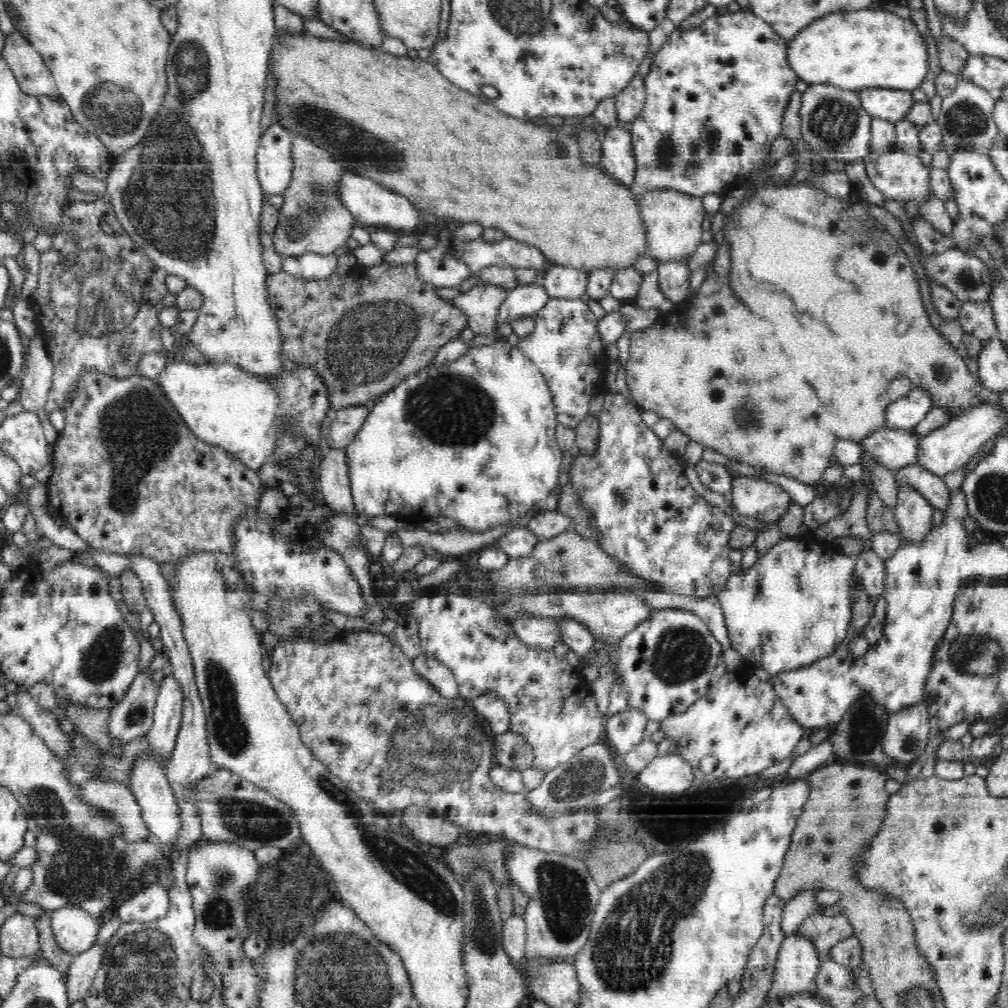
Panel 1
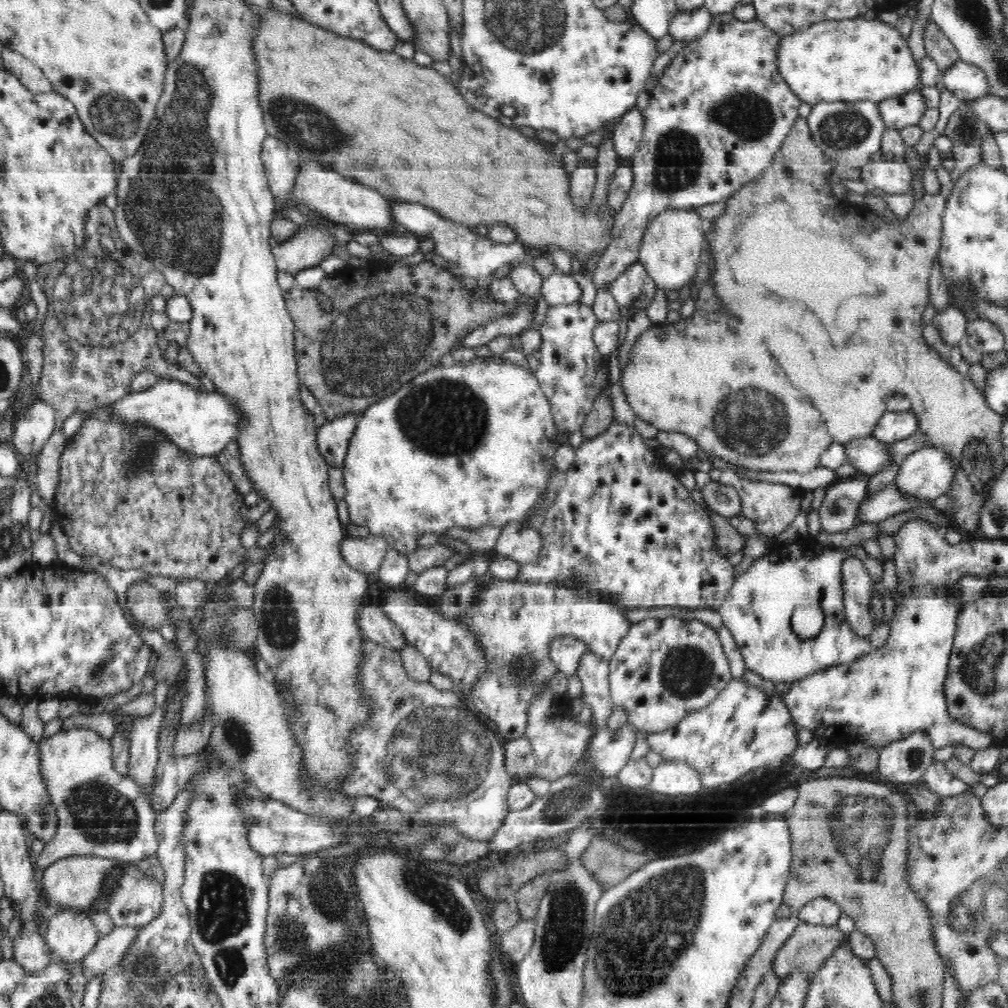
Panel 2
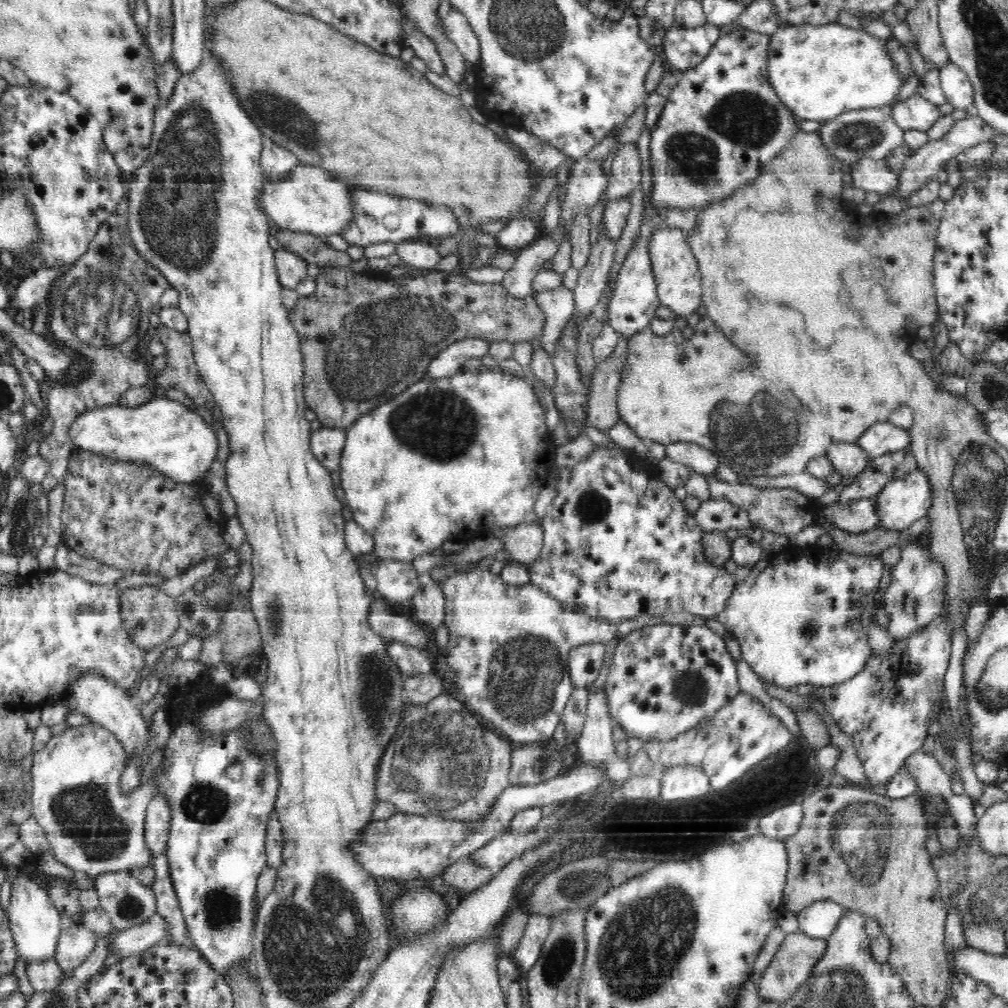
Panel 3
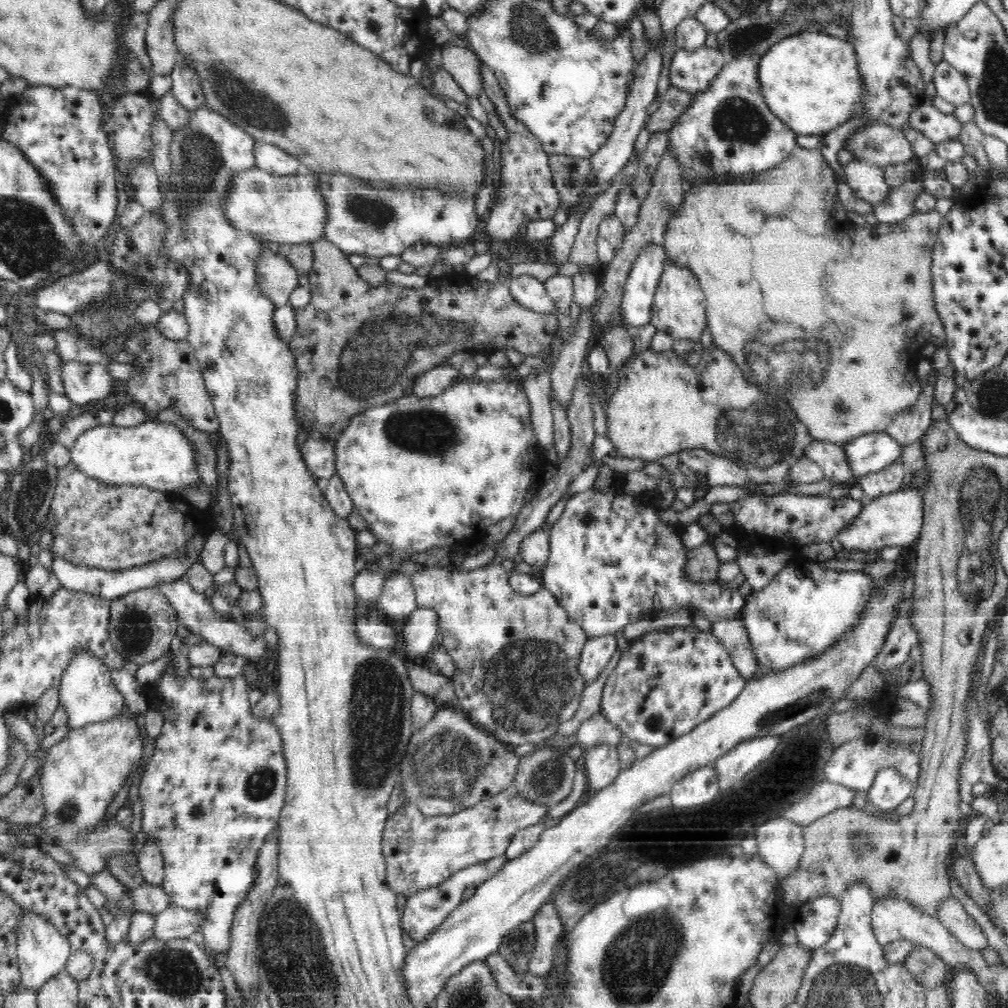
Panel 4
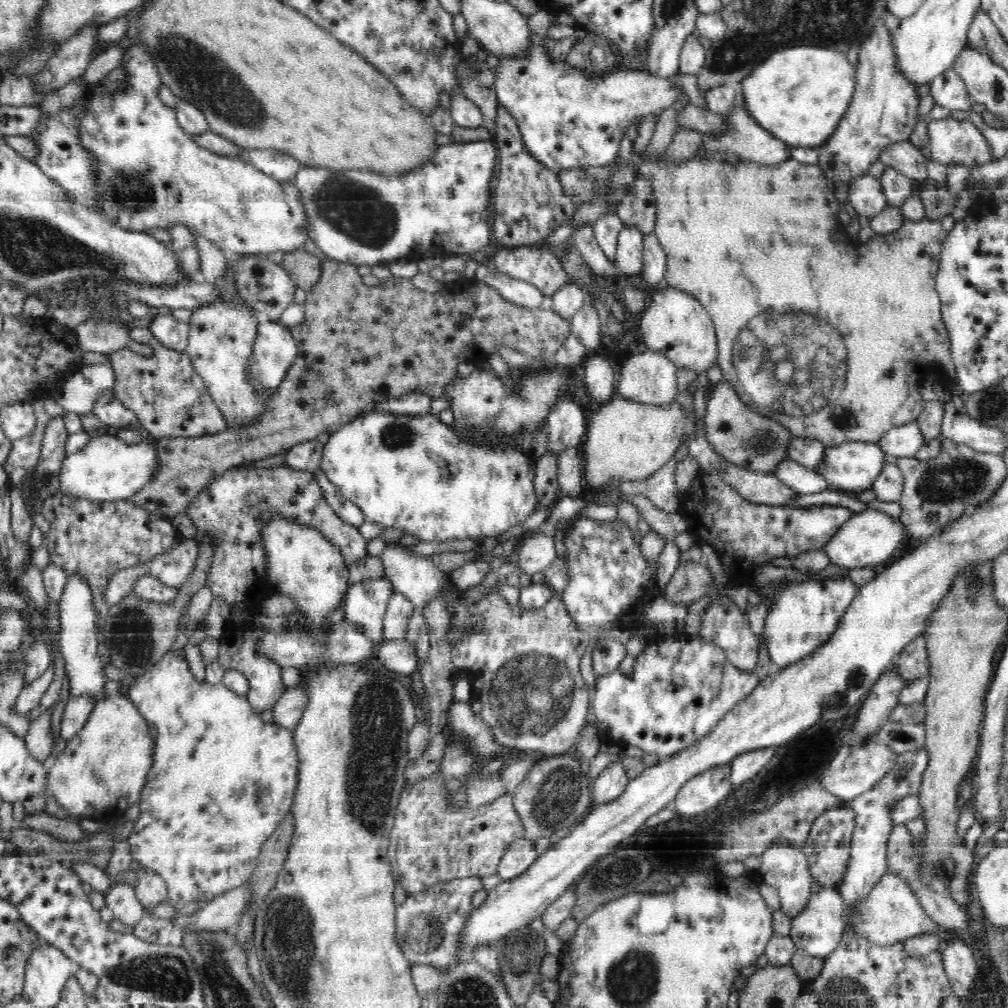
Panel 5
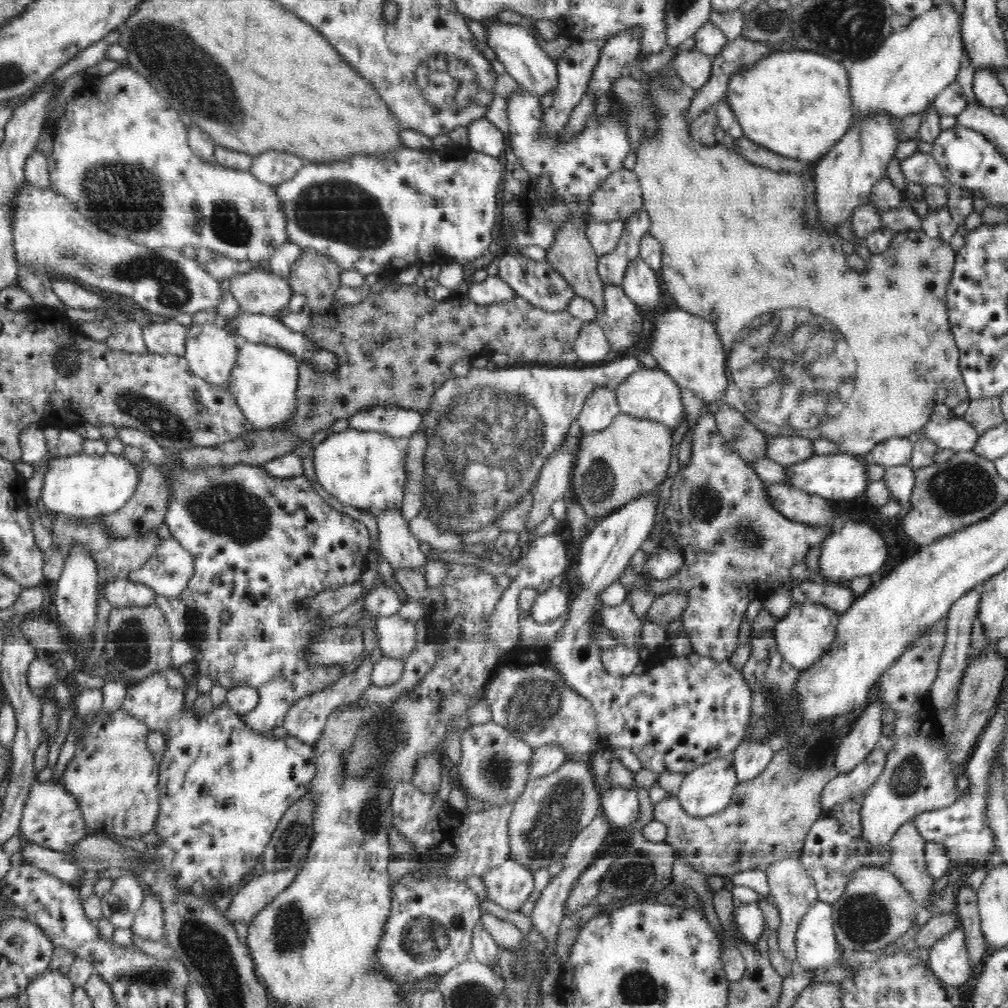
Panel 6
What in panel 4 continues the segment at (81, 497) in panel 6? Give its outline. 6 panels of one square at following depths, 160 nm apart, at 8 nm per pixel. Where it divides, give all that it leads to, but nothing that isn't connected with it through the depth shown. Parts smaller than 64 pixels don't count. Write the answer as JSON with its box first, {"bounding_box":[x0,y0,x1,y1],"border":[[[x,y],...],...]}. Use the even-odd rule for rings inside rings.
{"bounding_box":[69,418,202,492],"border":[[[159,418],[146,419],[133,427],[114,423],[93,426],[78,436],[69,453],[78,470],[108,488],[146,486],[170,492],[196,487],[202,482],[190,439],[180,431],[180,427],[174,423],[162,423]]]}

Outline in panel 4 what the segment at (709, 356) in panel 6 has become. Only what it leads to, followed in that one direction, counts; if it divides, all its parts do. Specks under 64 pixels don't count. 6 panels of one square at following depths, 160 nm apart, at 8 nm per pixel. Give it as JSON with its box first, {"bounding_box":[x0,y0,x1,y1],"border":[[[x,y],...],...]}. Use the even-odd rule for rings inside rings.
{"bounding_box":[651,258,708,340],"border":[[[670,258],[665,260],[664,272],[660,278],[658,288],[654,295],[653,308],[651,312],[652,324],[658,328],[658,332],[668,333],[670,337],[680,340],[698,340],[702,330],[708,325],[706,314],[706,295],[698,280],[690,270],[683,269],[682,265],[674,264]]]}

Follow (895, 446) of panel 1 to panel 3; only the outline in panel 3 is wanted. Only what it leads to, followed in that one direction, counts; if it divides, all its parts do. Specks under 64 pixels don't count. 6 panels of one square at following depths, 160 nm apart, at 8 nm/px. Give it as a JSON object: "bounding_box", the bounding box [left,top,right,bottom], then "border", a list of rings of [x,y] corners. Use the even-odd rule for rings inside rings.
{"bounding_box":[825,443,868,480],"border":[[[833,443],[825,454],[835,471],[845,480],[858,477],[868,467],[868,453],[858,443]]]}

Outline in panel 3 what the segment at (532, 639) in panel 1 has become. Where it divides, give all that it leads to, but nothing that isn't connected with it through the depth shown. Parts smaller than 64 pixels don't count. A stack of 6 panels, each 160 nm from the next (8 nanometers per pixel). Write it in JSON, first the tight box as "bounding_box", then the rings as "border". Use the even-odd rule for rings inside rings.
{"bounding_box":[567,642,605,688],"border":[[[601,642],[578,645],[569,650],[567,669],[574,686],[585,688],[598,678],[598,672],[604,662],[605,650],[605,644]]]}

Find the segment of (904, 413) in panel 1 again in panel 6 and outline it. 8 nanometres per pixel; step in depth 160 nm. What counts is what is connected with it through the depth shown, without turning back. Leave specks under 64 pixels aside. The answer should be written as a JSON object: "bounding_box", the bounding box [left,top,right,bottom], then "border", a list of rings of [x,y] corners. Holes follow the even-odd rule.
{"bounding_box":[784,454,869,502],"border":[[[814,454],[808,460],[788,466],[787,482],[784,484],[831,502],[857,498],[867,490],[869,477],[865,464],[853,454]]]}

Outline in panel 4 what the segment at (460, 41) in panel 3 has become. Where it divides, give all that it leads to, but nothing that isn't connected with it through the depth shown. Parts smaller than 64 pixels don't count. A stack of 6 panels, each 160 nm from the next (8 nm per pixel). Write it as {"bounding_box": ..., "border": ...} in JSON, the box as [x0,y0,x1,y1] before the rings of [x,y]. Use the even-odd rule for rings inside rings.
{"bounding_box":[481,63,561,240],"border":[[[482,63],[481,79],[483,90],[494,104],[496,114],[509,135],[507,143],[501,143],[501,189],[497,201],[488,210],[486,236],[488,240],[520,240],[527,222],[553,218],[560,206],[561,196],[553,185],[549,154],[546,154],[539,139],[518,118],[512,116],[505,92],[502,92],[498,79],[485,63]]]}

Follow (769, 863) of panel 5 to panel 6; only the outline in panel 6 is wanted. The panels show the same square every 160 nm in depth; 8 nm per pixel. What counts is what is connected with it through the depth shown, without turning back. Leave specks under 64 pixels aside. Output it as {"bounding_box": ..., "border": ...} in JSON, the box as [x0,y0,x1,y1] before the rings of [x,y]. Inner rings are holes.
{"bounding_box":[766,857,818,964],"border":[[[792,857],[780,858],[777,862],[770,864],[766,874],[770,893],[774,896],[774,903],[781,918],[777,940],[779,948],[793,964],[796,964],[795,932],[804,914],[818,900],[814,880],[806,874],[806,869],[802,867],[799,859]]]}

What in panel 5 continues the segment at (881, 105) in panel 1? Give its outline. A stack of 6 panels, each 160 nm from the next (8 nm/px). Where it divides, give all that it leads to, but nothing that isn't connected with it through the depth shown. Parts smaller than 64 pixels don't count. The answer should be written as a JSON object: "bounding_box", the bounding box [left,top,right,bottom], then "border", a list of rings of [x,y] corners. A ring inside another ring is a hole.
{"bounding_box":[926,117,996,168],"border":[[[947,117],[939,120],[928,118],[926,122],[928,122],[928,137],[930,138],[929,152],[939,163],[945,165],[960,163],[973,168],[996,160],[980,130],[968,120],[957,121]]]}

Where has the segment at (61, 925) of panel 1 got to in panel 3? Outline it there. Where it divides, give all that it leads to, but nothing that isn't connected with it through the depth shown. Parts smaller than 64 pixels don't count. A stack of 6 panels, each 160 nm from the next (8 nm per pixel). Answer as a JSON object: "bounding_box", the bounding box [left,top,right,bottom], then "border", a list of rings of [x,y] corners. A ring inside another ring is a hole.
{"bounding_box":[54,923,97,971],"border":[[[82,923],[65,924],[54,954],[56,963],[63,971],[82,966],[97,948],[96,940],[96,934]]]}

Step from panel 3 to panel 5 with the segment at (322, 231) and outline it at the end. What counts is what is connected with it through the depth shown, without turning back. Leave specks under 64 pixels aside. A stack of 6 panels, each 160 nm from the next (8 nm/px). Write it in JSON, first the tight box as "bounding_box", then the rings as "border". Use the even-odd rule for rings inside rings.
{"bounding_box":[75,43,310,257],"border":[[[138,43],[126,46],[125,56],[120,66],[125,68],[126,86],[120,94],[92,96],[88,106],[88,116],[75,120],[78,145],[98,161],[94,170],[94,188],[98,196],[99,210],[116,226],[136,233],[150,228],[172,229],[174,225],[184,225],[200,233],[223,252],[266,257],[278,251],[293,251],[310,247],[307,236],[306,209],[299,200],[298,189],[293,180],[279,181],[261,173],[246,160],[226,157],[200,145],[179,126],[175,109],[168,107],[158,98],[158,88],[162,79],[156,70],[150,54]]]}

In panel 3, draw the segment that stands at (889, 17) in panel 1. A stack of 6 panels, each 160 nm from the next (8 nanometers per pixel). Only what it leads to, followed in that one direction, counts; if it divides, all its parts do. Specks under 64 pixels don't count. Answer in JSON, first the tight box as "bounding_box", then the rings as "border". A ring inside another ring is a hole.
{"bounding_box":[767,22,902,124],"border":[[[837,22],[823,26],[797,25],[779,28],[770,36],[767,56],[767,76],[778,98],[798,120],[824,124],[849,110],[886,106],[898,96],[902,88],[902,75],[887,54],[886,45],[860,28],[848,28]]]}

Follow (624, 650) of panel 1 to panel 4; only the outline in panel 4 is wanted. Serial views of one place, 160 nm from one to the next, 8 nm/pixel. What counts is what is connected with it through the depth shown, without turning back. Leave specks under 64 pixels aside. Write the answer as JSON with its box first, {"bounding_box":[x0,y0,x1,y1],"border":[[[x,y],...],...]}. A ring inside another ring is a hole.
{"bounding_box":[601,627,745,749],"border":[[[672,627],[665,631],[651,632],[643,634],[640,638],[634,639],[629,643],[620,659],[619,664],[609,674],[607,681],[603,687],[603,695],[601,697],[601,710],[602,718],[606,718],[606,722],[611,722],[616,728],[618,728],[621,734],[626,738],[627,743],[641,742],[642,746],[652,746],[656,749],[662,746],[667,746],[670,741],[675,738],[682,737],[688,734],[696,726],[702,724],[704,721],[708,721],[710,717],[713,717],[719,710],[725,709],[731,702],[734,702],[735,698],[742,692],[745,686],[745,679],[735,667],[731,656],[724,648],[722,642],[716,638],[711,631],[699,631],[696,627]]]}

